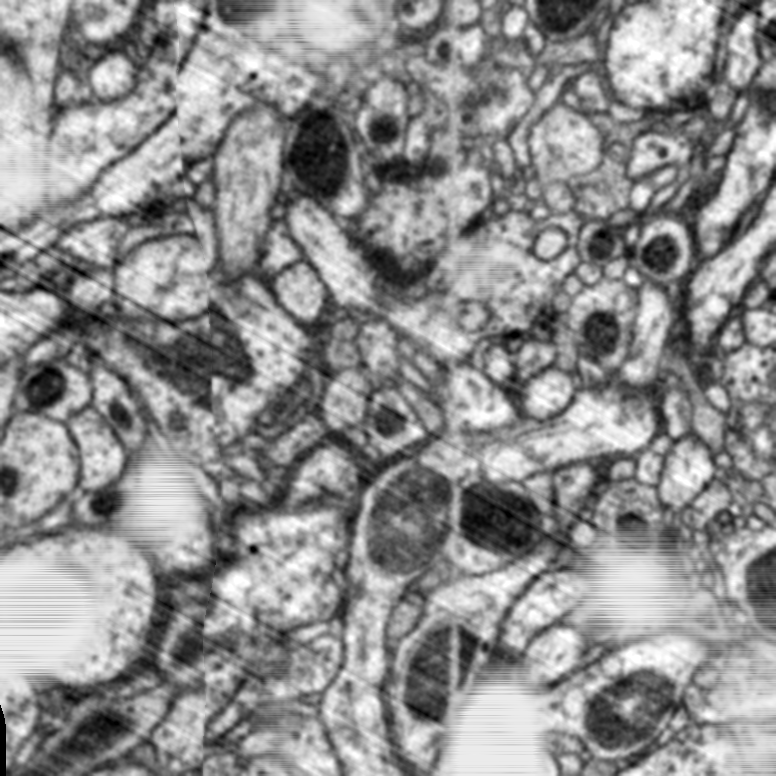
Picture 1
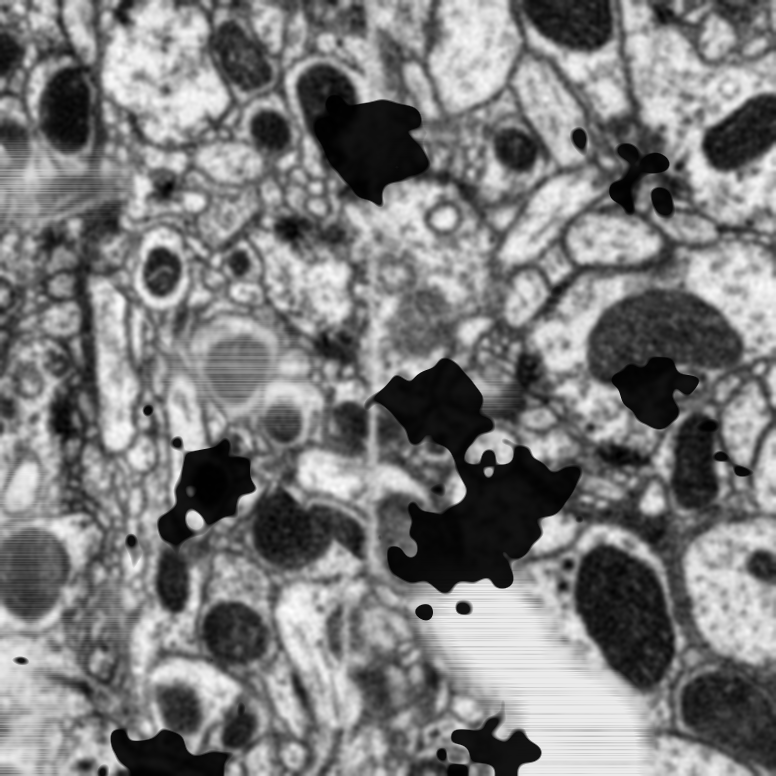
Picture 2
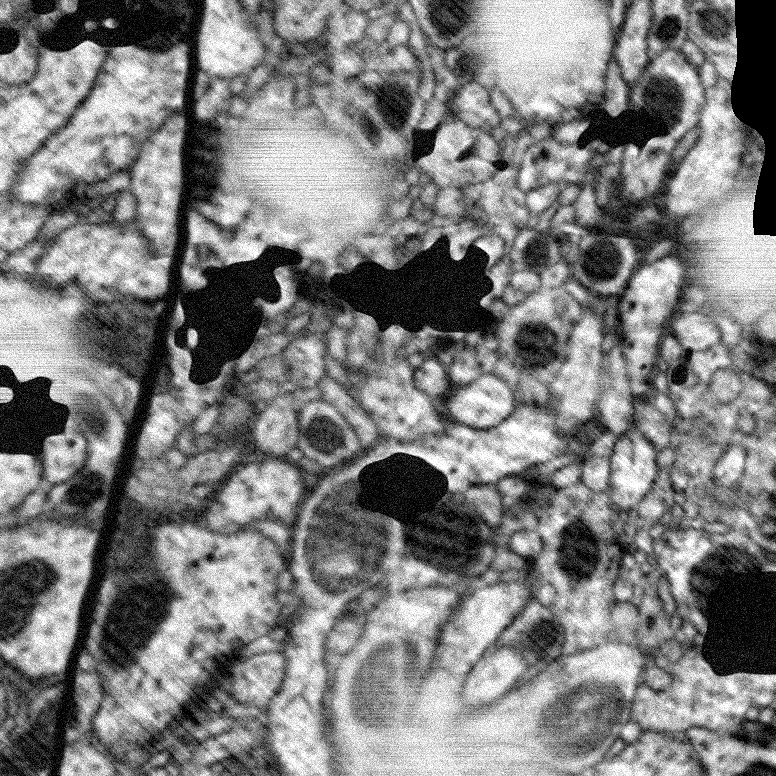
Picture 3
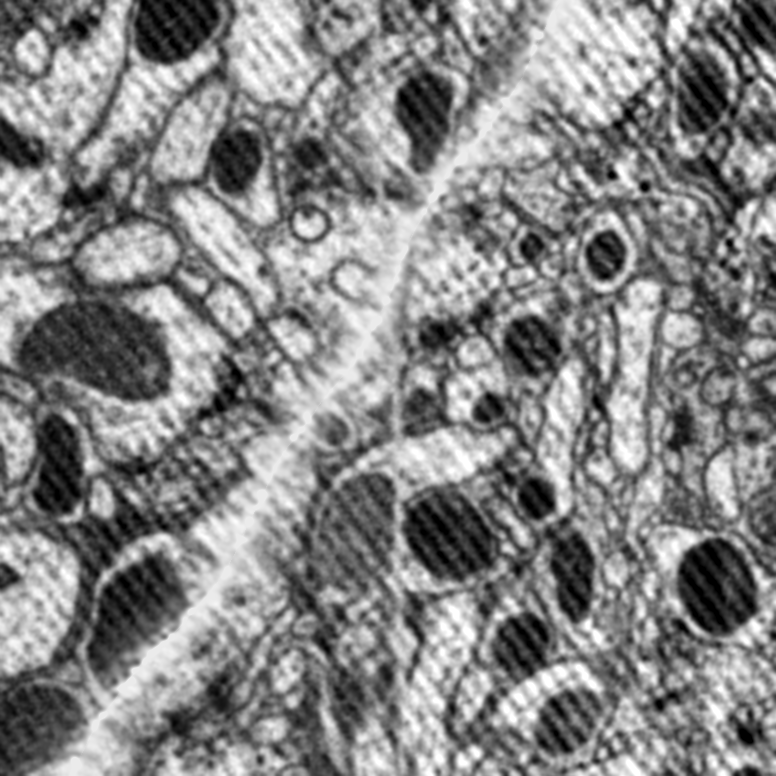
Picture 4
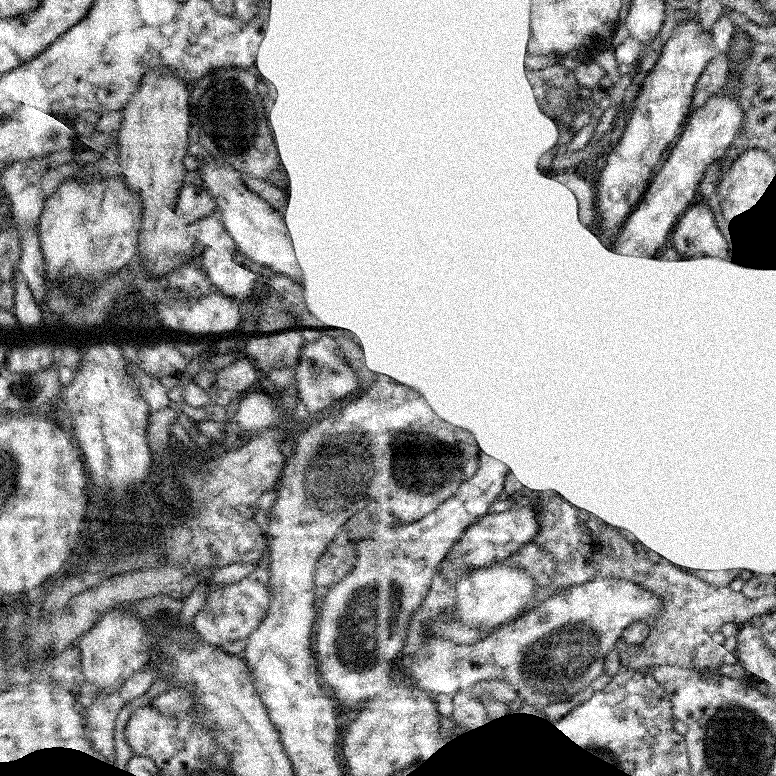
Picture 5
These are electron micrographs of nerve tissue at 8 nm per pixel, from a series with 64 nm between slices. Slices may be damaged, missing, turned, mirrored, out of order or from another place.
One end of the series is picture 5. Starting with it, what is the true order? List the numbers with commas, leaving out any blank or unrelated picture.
5, 1, 3, 4, 2

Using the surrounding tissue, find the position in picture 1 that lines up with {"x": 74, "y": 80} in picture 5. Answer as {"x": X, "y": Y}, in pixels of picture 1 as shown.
{"x": 170, "y": 170}

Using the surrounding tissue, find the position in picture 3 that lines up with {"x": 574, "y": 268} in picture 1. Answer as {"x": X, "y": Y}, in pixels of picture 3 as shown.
{"x": 512, "y": 277}

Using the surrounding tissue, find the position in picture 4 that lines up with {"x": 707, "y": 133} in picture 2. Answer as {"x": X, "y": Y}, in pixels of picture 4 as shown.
{"x": 43, "y": 144}

